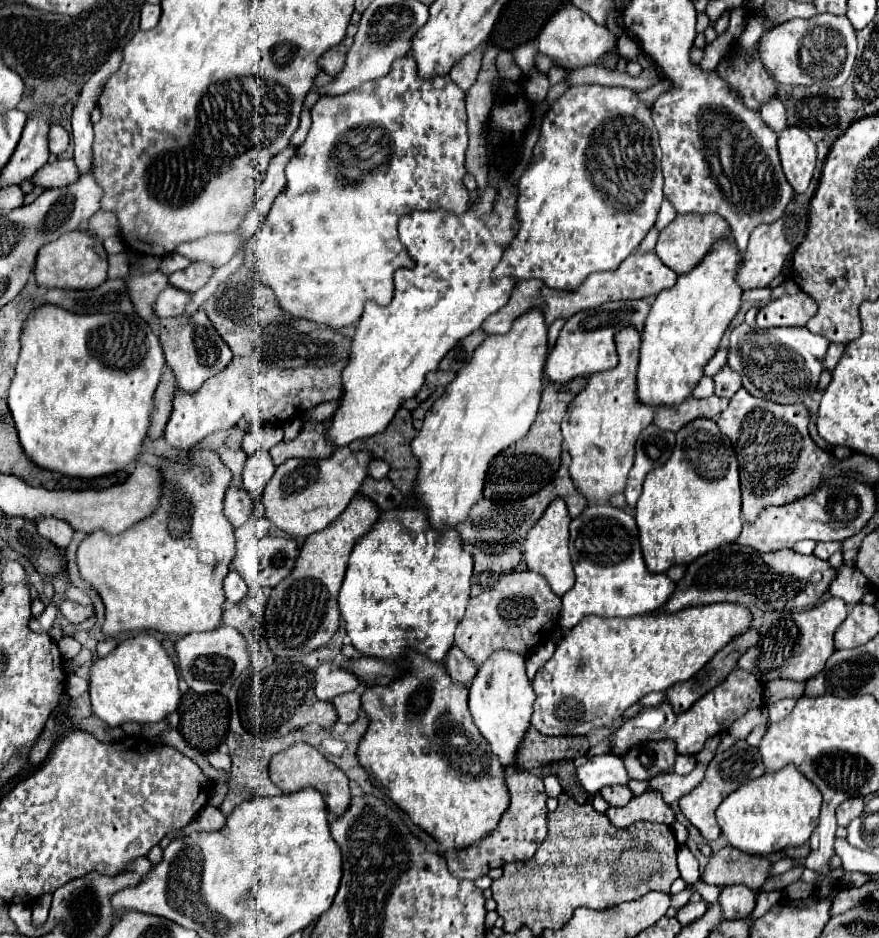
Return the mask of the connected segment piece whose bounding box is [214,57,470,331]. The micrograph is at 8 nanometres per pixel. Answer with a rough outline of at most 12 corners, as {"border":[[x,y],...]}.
{"border":[[412,57],[312,107],[246,261],[340,331],[462,215],[466,93]]}

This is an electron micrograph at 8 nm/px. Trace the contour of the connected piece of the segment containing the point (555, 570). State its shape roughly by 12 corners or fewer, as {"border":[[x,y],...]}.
{"border":[[564,499],[526,535],[524,561],[562,597],[574,585]]}

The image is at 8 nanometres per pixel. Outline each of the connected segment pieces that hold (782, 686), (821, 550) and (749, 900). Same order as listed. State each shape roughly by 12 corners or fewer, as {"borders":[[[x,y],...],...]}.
{"borders":[[[770,681],[764,685],[766,703],[800,697],[804,683]],[[819,542],[814,555],[822,560],[841,550],[842,542]],[[746,885],[724,887],[718,901],[726,919],[746,919],[756,893]]]}

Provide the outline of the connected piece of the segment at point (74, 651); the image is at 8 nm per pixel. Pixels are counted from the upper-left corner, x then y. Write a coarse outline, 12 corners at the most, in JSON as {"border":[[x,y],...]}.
{"border":[[64,636],[57,645],[65,660],[82,649],[80,643]]}

